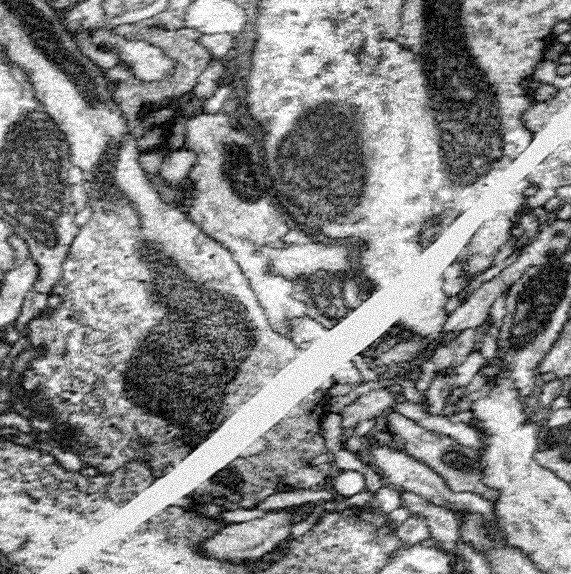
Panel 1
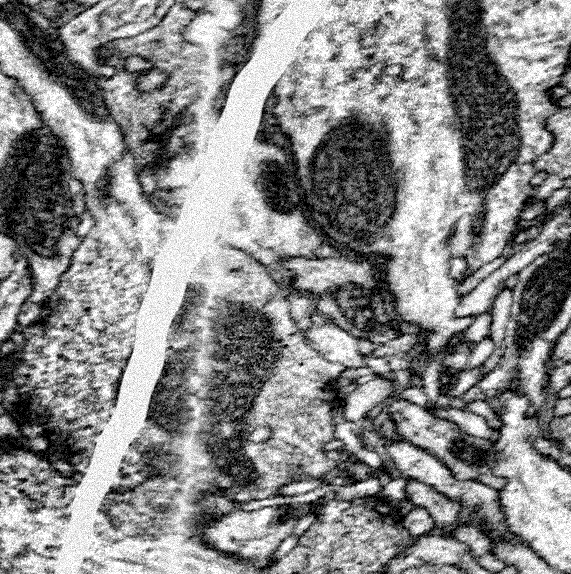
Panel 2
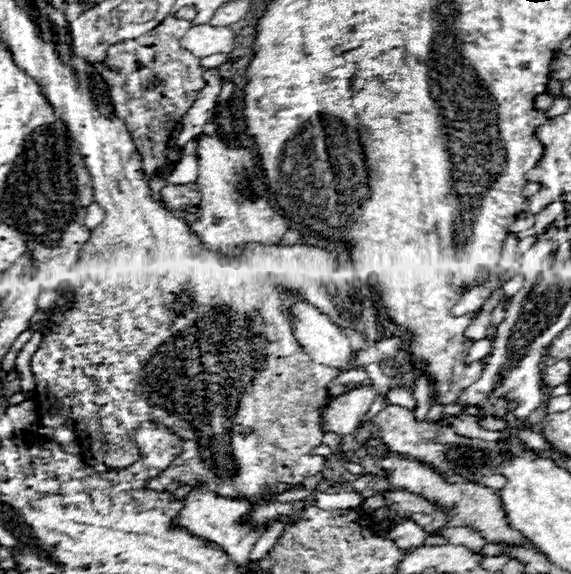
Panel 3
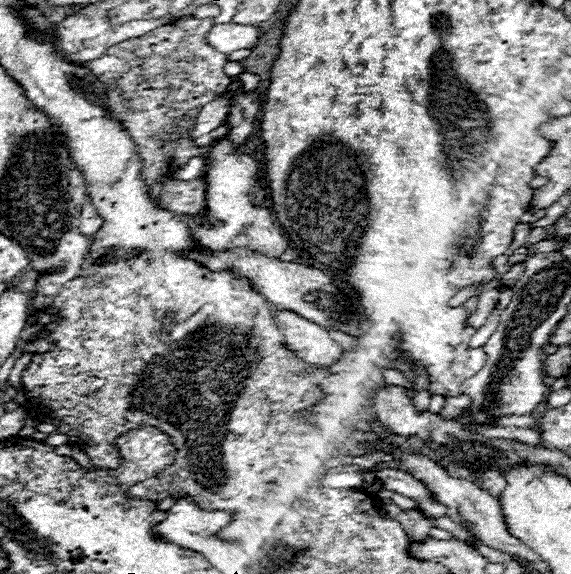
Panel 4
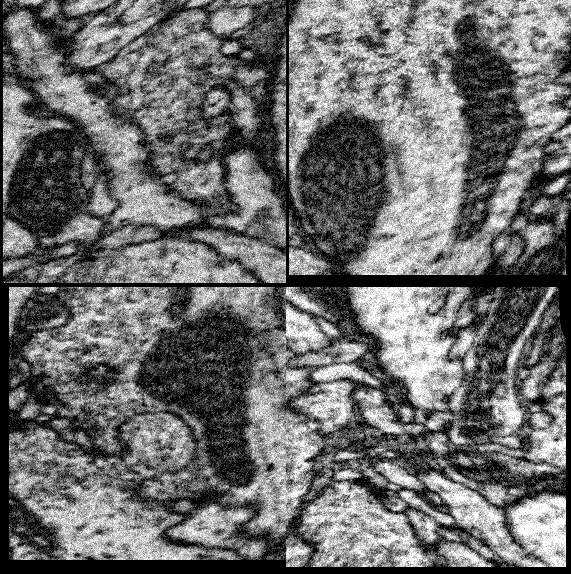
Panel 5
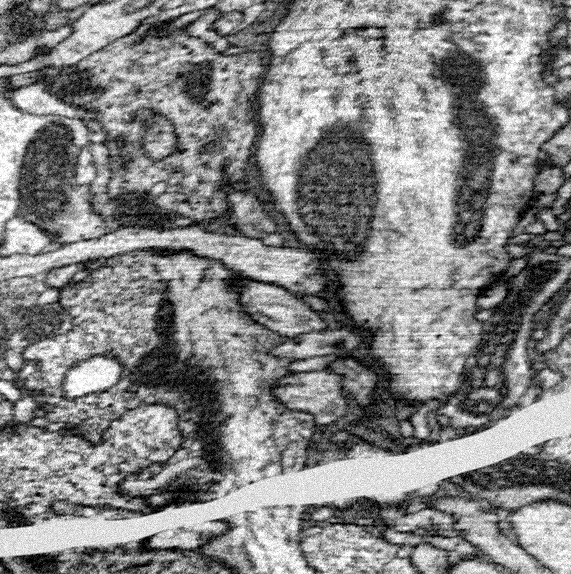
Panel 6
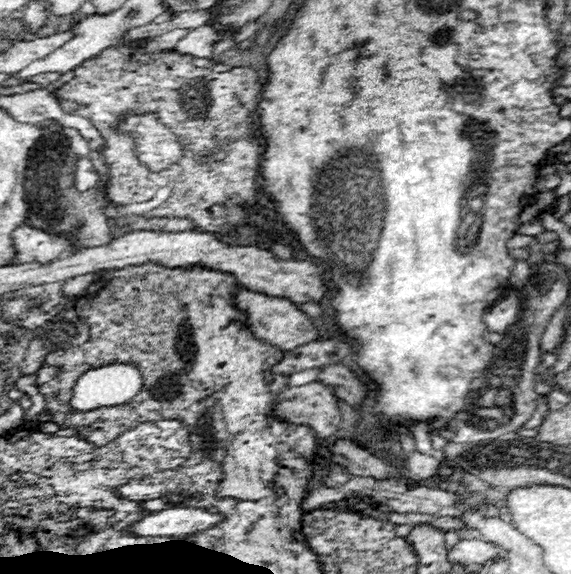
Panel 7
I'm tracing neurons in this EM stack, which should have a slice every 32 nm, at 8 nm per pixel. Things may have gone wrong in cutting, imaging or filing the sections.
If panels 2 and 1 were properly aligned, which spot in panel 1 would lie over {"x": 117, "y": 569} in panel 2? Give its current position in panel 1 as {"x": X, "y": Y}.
{"x": 112, "y": 563}

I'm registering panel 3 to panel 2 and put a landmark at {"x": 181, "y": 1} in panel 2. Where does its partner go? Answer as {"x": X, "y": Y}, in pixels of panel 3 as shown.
{"x": 179, "y": 9}

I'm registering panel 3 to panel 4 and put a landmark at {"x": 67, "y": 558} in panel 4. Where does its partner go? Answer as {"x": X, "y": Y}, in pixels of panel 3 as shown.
{"x": 78, "y": 565}

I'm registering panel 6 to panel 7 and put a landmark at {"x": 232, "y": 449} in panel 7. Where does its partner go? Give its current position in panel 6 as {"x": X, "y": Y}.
{"x": 223, "y": 434}

